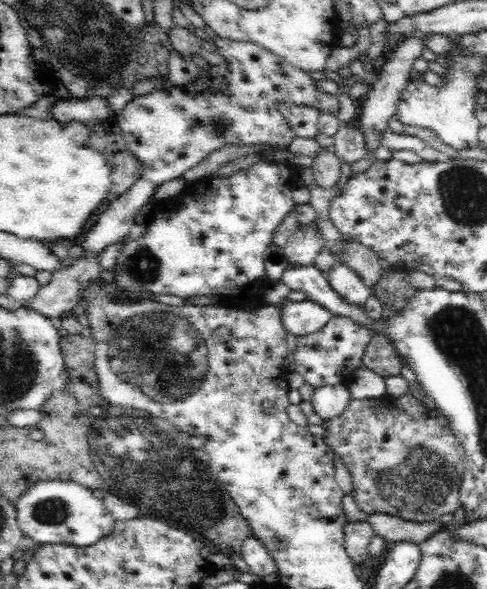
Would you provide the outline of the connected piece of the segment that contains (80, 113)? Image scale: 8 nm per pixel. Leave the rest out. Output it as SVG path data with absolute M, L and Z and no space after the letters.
M95 96L87 98L73 98L59 100L49 109L51 120L57 121L63 127L70 122L98 122L111 117L106 98Z

